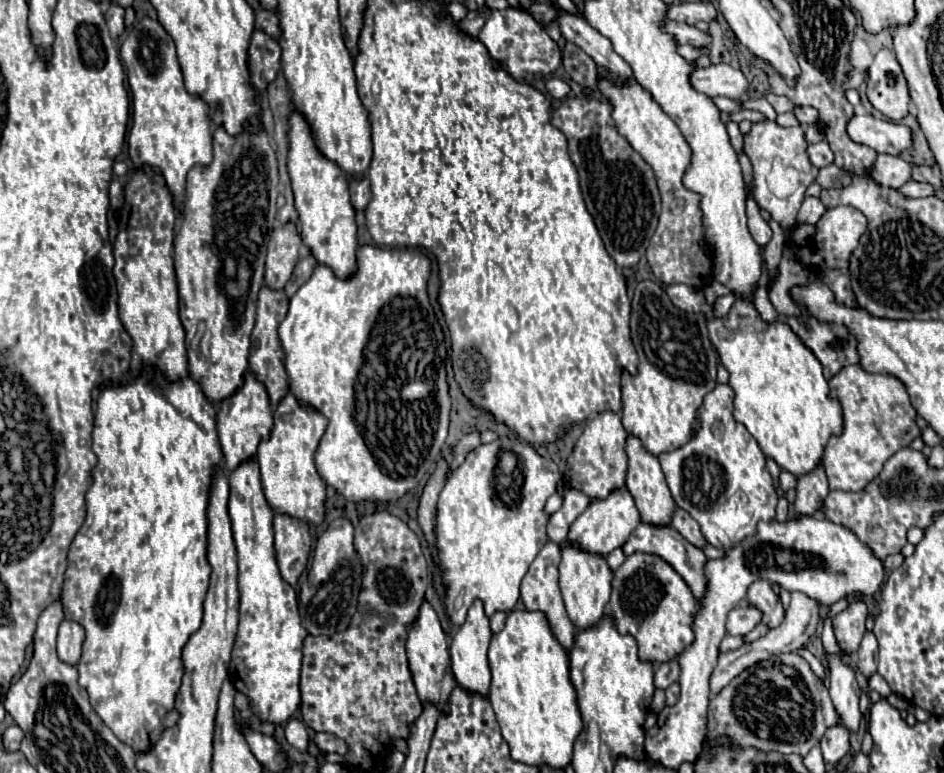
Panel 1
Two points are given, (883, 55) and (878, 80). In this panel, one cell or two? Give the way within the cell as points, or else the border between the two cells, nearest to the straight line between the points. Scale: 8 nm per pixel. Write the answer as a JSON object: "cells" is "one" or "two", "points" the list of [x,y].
{"cells":"one","points":[[875,68]]}

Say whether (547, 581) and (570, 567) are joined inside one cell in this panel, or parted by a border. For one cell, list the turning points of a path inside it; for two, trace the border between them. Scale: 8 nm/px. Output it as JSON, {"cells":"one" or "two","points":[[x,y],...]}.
{"cells":"two","points":[[562,545],[561,564],[559,565],[558,582],[569,619],[577,628],[577,632]]}

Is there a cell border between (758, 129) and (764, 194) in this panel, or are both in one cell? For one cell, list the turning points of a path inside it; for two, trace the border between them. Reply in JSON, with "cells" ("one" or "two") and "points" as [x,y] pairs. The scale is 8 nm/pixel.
{"cells":"one","points":[[754,160]]}

